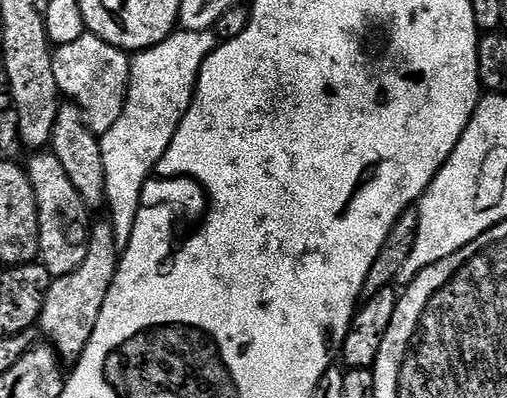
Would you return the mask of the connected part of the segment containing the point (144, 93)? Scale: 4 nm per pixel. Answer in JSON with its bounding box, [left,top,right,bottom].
[99,28,216,248]

